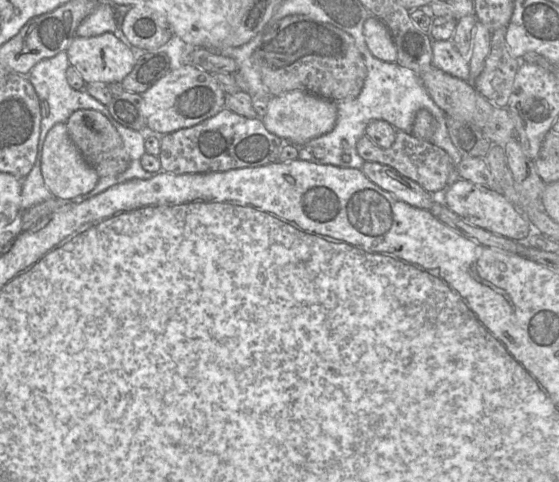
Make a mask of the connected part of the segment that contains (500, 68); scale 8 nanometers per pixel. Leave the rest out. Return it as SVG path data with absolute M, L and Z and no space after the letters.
M507 27L492 32L490 53L484 68L472 83L493 105L507 107L520 61L511 56L506 43Z

